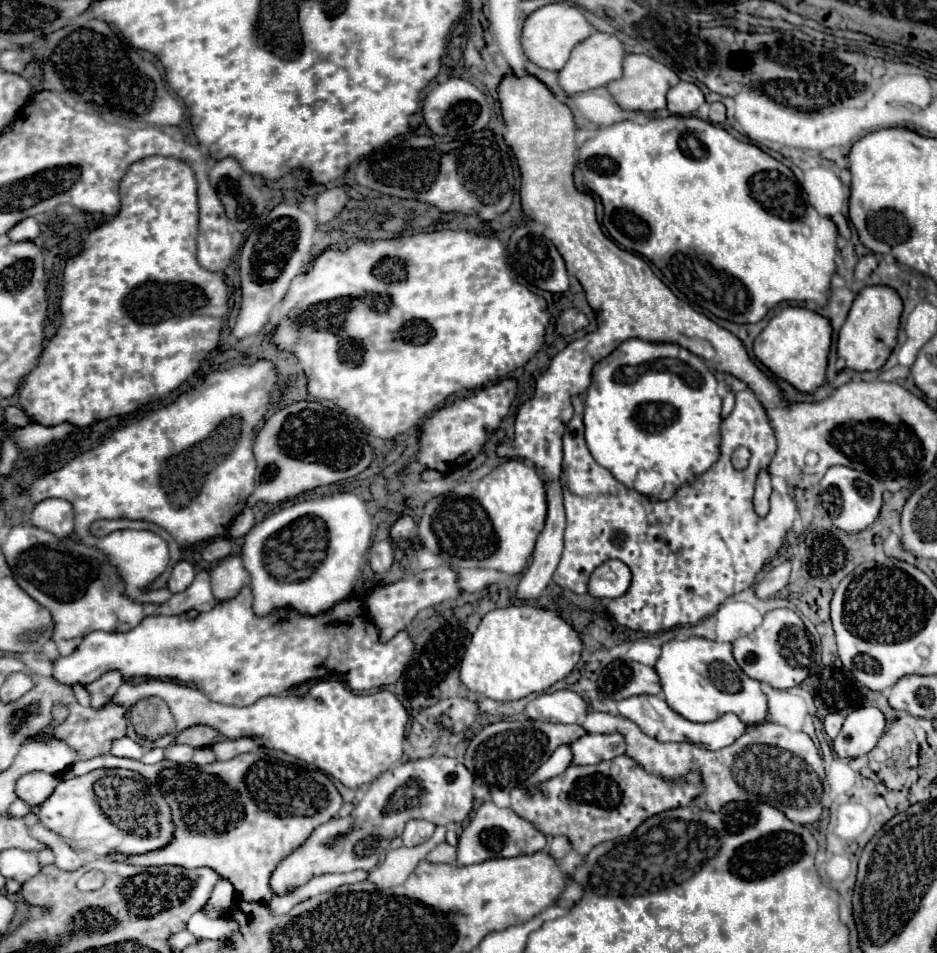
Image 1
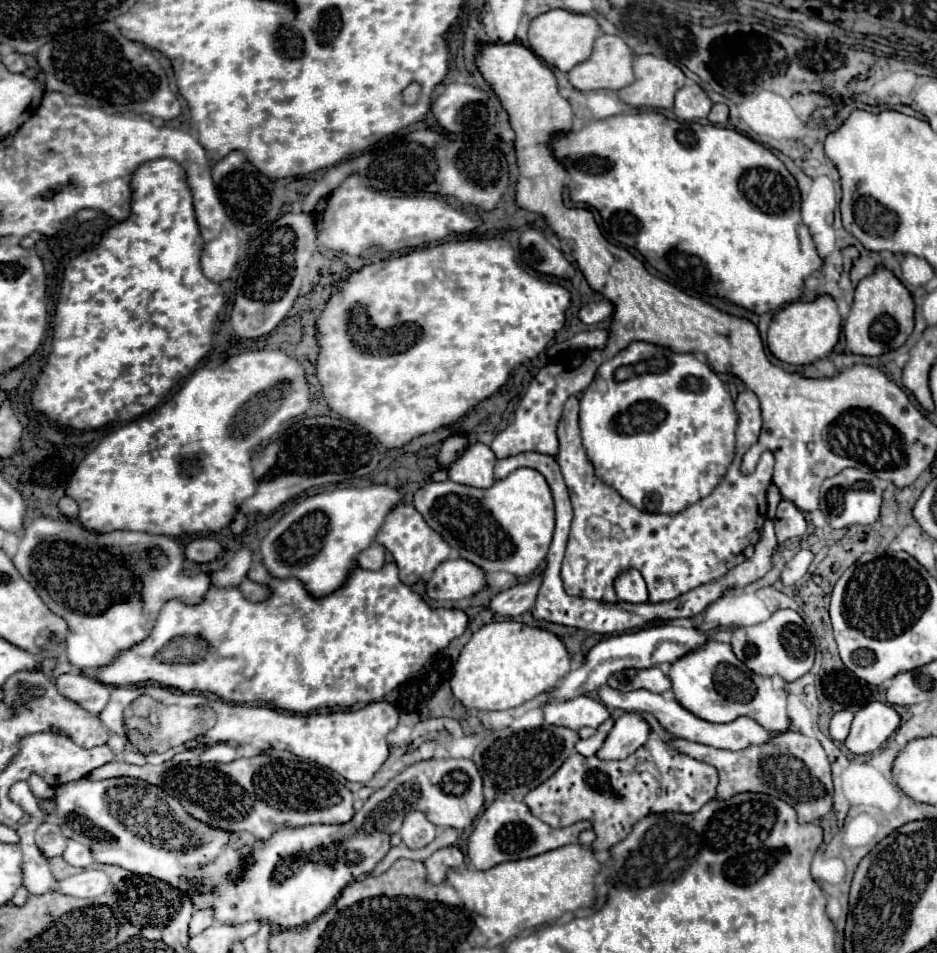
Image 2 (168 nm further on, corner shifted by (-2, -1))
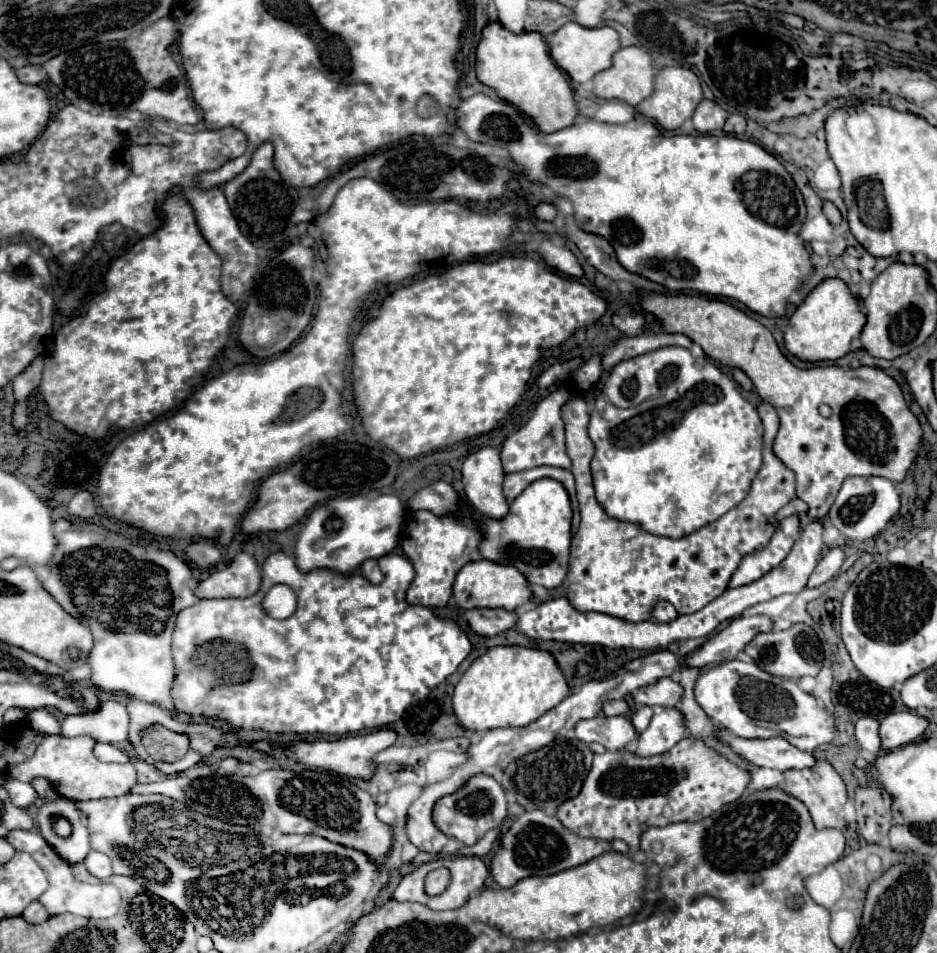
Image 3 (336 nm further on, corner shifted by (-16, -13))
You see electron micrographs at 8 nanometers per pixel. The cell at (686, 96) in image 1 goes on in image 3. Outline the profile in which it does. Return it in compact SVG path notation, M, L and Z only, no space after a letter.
M702 99L692 115L692 123L698 133L712 133L724 127L726 117L728 117L728 111L724 111L718 103Z

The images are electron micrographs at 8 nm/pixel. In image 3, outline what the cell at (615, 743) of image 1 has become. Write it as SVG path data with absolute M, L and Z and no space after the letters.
M662 709L652 715L652 721L646 731L640 733L636 755L638 757L652 757L666 753L672 749L682 737L686 735L682 713L678 709Z

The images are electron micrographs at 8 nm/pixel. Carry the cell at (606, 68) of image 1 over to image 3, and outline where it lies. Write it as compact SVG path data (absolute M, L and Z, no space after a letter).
M622 47L612 57L612 67L600 71L594 83L598 99L620 99L628 105L638 105L652 95L654 67L650 55L640 47Z

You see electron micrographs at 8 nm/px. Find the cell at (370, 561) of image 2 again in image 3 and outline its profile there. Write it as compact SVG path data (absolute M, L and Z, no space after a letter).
M374 559L364 561L364 563L360 565L360 573L362 573L370 583L380 583L380 581L384 581L384 573L380 571L380 567L378 567L378 563L376 563Z

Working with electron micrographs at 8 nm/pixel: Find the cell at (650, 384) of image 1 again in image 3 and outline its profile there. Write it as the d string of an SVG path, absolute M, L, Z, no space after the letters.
M664 347L634 359L618 363L608 381L636 381L638 393L646 393L646 383L666 383L660 395L648 395L638 405L620 409L608 399L598 399L590 415L588 435L596 447L592 459L592 479L596 499L610 517L638 523L654 535L684 537L692 531L716 521L734 505L738 505L762 465L762 423L752 407L738 391L738 385L726 377L708 357L694 357L682 347Z

